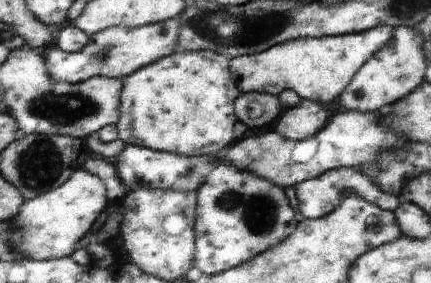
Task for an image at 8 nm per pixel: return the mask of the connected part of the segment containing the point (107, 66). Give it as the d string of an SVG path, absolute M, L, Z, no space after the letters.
M178 17L165 22L151 23L137 28L125 26L109 27L97 35L91 35L83 50L74 53L53 48L45 55L45 64L54 80L75 84L91 77L104 76L112 79L124 79L133 75L139 68L146 67L156 60L165 59L179 50L182 21Z

